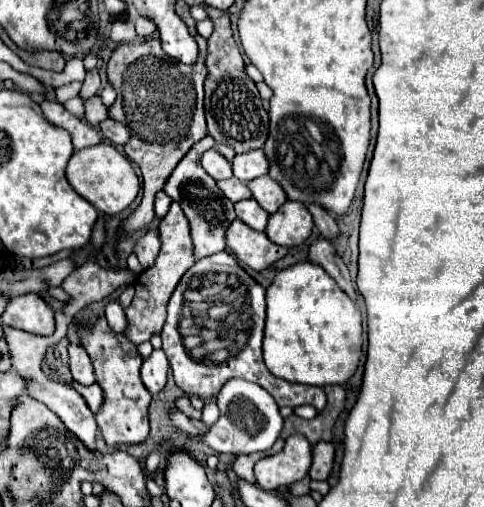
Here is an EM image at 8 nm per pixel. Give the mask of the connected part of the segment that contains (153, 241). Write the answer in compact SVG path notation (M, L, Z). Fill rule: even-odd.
M150 229L146 231L134 245L134 253L138 257L138 261L142 263L144 269L152 267L156 257L158 257L158 251L160 251L160 235L158 235L158 229Z

